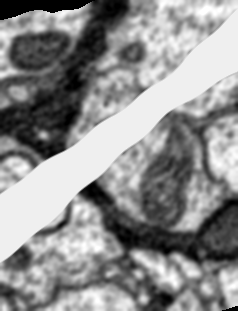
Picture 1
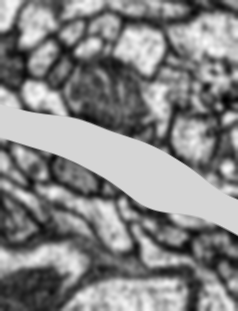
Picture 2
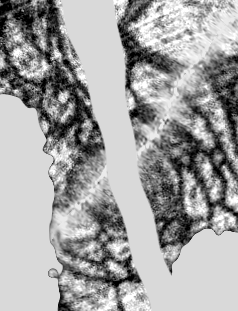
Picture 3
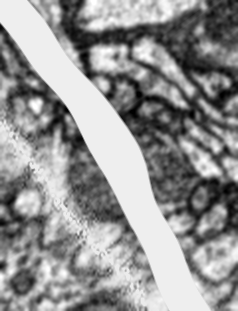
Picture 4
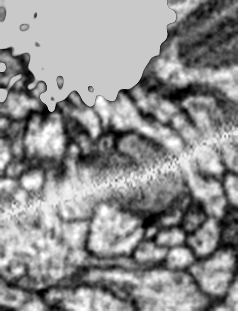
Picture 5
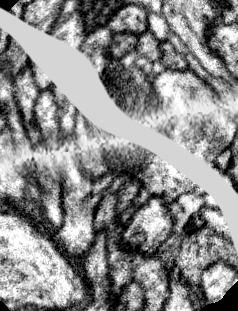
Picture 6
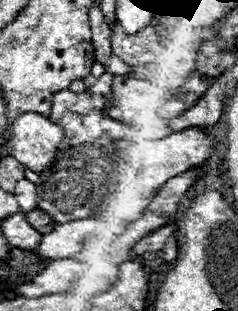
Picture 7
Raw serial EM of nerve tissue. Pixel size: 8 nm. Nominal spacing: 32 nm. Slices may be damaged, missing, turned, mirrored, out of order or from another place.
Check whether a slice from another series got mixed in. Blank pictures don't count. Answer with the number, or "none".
1

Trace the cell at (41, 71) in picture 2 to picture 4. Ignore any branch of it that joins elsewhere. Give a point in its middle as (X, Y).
(216, 220)

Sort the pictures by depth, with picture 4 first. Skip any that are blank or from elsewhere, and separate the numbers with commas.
4, 3, 6, 5, 7, 2

